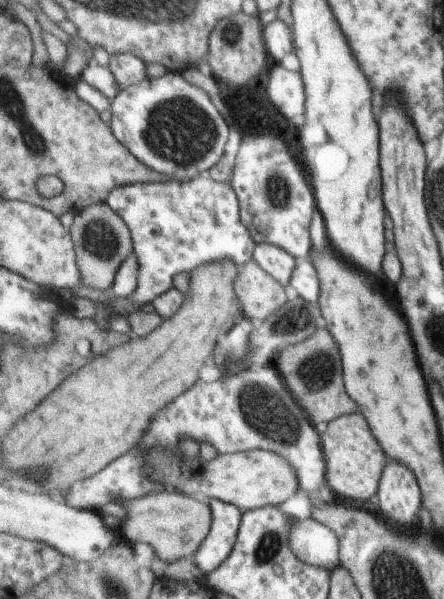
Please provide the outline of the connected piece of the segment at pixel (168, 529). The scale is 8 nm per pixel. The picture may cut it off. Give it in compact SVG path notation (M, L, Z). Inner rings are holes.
M167 490L117 504L128 510L128 518L121 524L125 541L131 544L143 542L153 547L155 555L151 568L159 578L183 582L207 580L208 573L196 565L193 557L212 529L213 513L208 500L177 490Z

